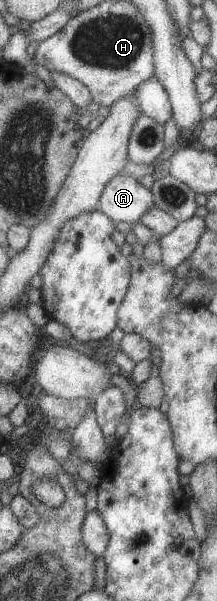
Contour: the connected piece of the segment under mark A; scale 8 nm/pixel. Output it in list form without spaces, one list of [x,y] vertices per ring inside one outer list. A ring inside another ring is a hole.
[[[122,172],[105,183],[99,201],[99,209],[115,223],[135,224],[154,205],[151,192],[133,176]]]

